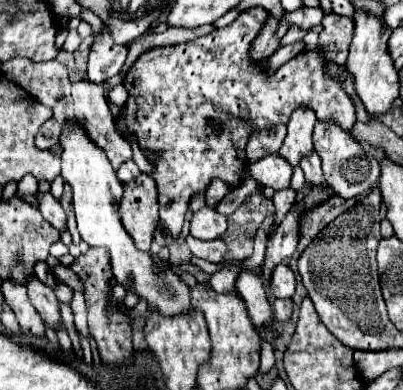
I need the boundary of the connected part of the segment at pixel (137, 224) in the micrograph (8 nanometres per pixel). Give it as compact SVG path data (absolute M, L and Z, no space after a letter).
M140 173L140 177L124 185L124 197L118 205L118 213L124 221L124 229L134 239L134 245L140 251L148 251L160 221L156 183L150 175Z

